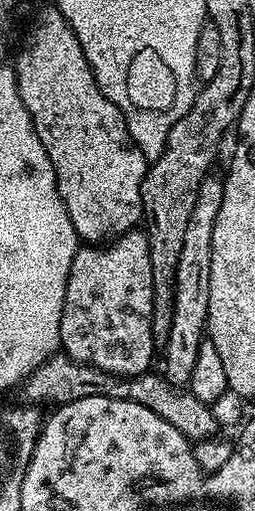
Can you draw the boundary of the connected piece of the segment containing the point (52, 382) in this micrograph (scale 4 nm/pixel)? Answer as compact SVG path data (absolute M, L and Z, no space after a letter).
M56 354L27 375L27 379L21 385L21 391L27 399L24 401L31 406L44 406L43 404L58 406L77 402L77 398L94 396L132 400L145 406L145 410L153 410L153 414L165 418L169 426L177 426L177 430L181 430L183 437L192 442L208 440L210 436L220 431L221 425L217 422L217 418L213 418L210 404L201 402L201 398L193 398L193 394L186 387L171 384L166 375L156 372L148 370L136 376L118 376L92 364L77 362L72 356Z

